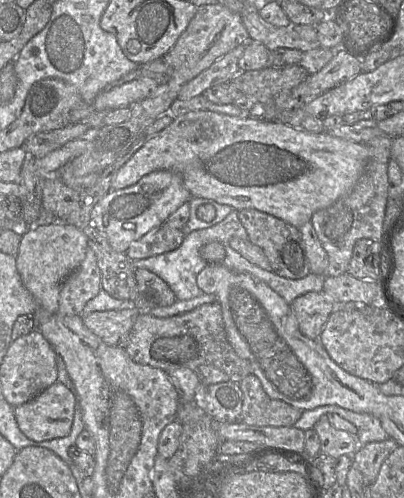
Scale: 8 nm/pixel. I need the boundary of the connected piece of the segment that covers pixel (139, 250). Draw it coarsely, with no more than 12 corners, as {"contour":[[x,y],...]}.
{"contour":[[164,222],[135,241],[126,254],[135,261],[171,252],[181,229]]}

